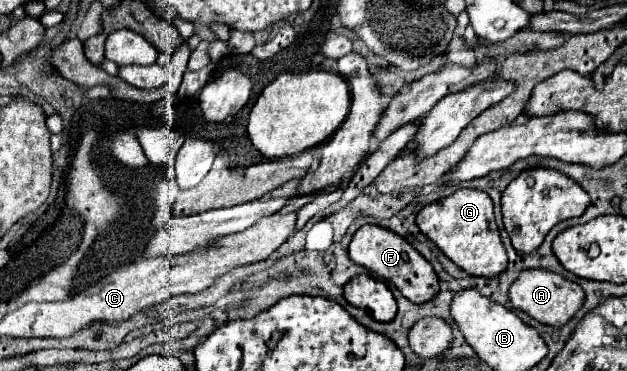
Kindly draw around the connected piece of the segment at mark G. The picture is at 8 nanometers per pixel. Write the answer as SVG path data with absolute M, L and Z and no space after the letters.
M460 188L444 200L428 204L416 218L418 228L428 236L458 268L466 274L496 278L508 268L508 254L502 246L498 226L494 222L492 200L482 190Z

